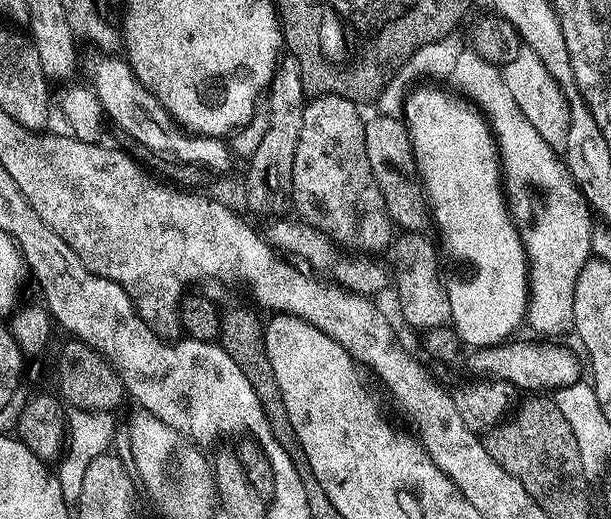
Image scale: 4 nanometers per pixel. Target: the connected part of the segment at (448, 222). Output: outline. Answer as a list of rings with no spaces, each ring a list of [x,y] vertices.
[[[415,90],[404,103],[404,114],[402,116],[404,124],[408,126],[408,136],[412,142],[412,152],[416,158],[416,170],[419,178],[422,180],[423,190],[426,192],[427,200],[430,202],[431,208],[434,207],[434,213],[448,234],[448,239],[452,243],[464,243],[464,255],[472,262],[473,275],[469,279],[464,279],[461,283],[447,284],[448,300],[450,301],[450,313],[452,314],[450,323],[455,327],[456,334],[460,337],[461,344],[470,345],[469,348],[477,349],[482,347],[490,347],[505,342],[513,333],[519,323],[523,324],[526,319],[528,309],[527,283],[528,283],[528,259],[524,256],[524,246],[520,240],[520,234],[516,232],[516,226],[512,223],[512,216],[508,213],[508,205],[502,190],[502,172],[500,169],[500,161],[496,150],[496,139],[492,134],[487,119],[484,118],[473,106],[467,102],[461,101],[459,98],[453,97],[451,94],[443,95],[440,91],[420,91]]]

